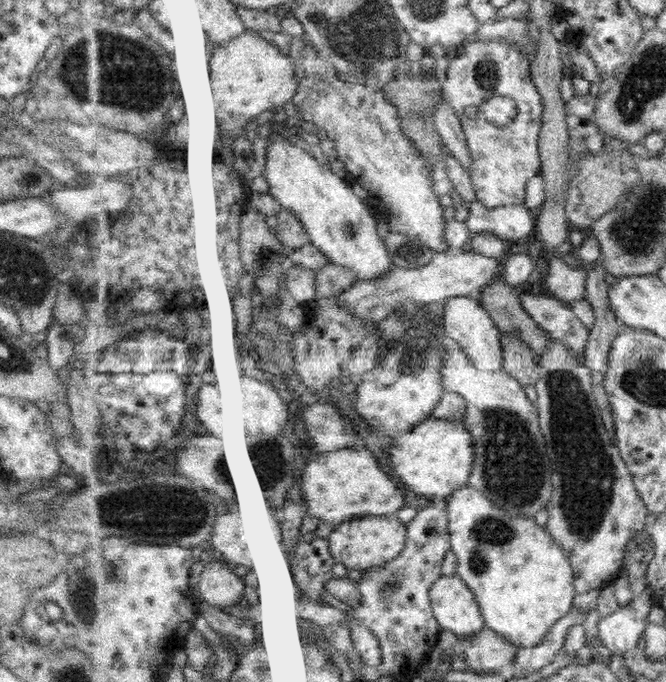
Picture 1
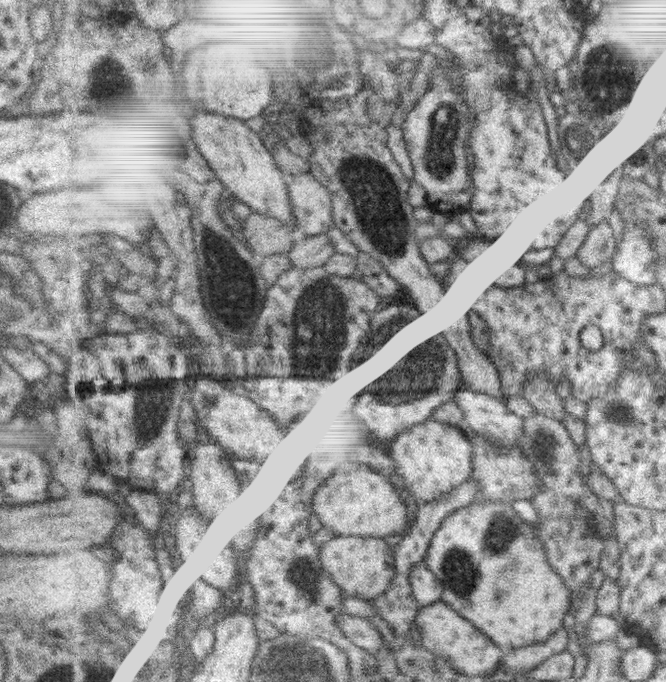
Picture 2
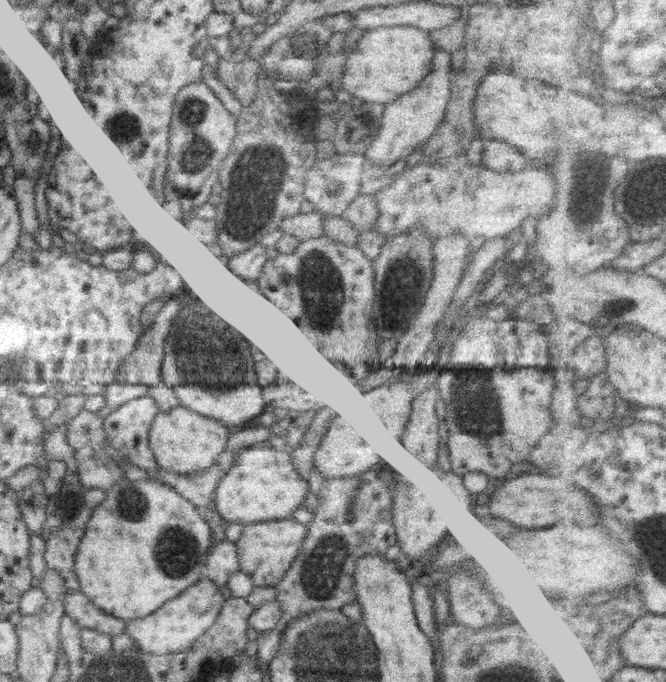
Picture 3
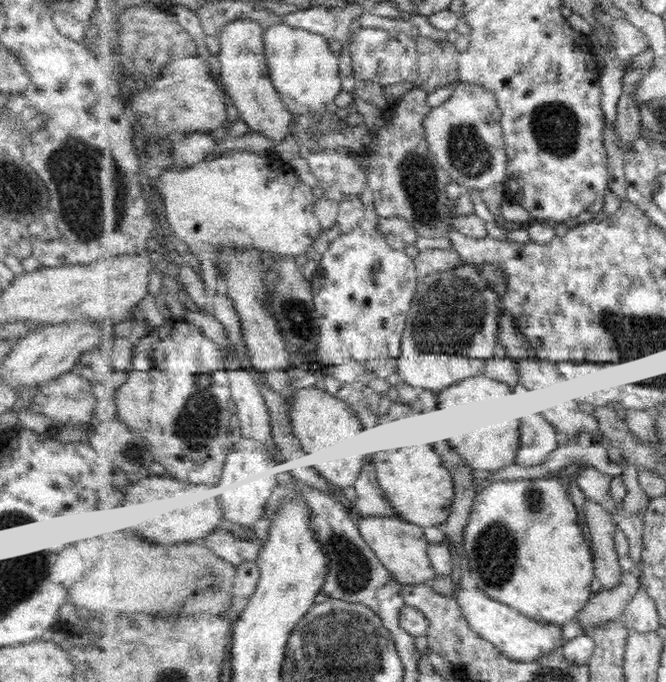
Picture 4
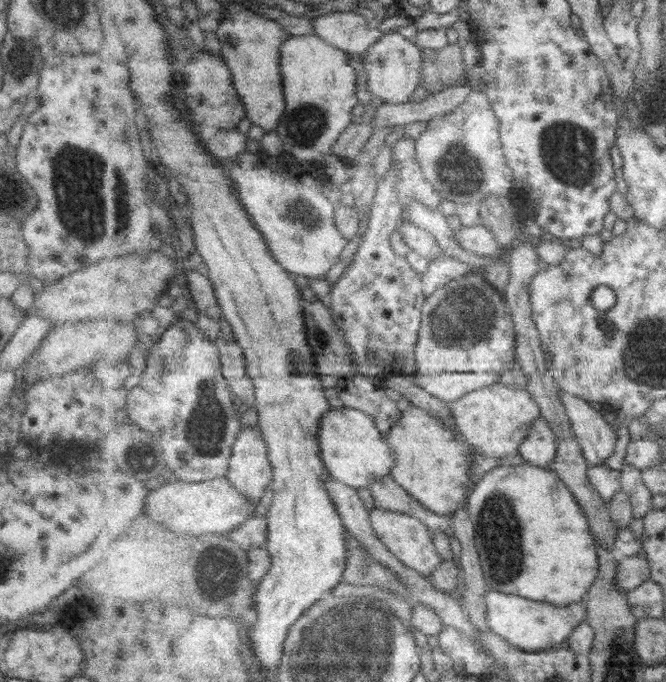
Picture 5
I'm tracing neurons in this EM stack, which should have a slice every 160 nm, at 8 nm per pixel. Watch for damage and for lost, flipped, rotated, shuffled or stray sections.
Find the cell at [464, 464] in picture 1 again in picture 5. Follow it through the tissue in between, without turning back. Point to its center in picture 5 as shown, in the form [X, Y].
[497, 420]

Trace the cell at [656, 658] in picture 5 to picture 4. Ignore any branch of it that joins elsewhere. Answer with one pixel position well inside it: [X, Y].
[643, 659]

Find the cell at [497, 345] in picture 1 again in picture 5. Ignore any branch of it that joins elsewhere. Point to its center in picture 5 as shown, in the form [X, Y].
[541, 448]

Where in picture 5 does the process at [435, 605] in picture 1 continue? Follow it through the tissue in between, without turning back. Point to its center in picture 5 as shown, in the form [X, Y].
[537, 627]

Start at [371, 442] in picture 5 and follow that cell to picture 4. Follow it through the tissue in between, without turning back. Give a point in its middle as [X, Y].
[330, 432]

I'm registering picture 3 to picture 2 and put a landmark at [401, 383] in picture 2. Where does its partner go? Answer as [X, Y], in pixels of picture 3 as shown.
[226, 377]

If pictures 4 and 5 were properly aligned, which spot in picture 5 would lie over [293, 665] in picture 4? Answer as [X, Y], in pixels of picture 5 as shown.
[292, 660]

